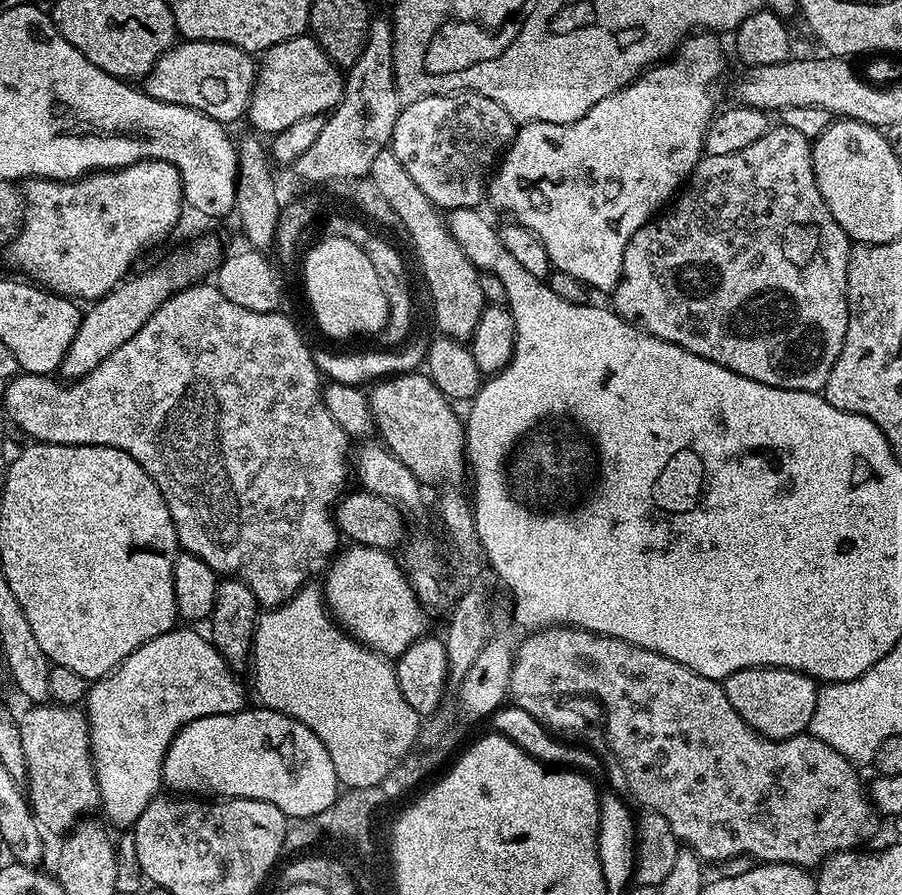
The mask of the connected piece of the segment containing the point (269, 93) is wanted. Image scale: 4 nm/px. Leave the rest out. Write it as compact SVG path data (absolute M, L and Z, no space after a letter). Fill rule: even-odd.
M311 35L295 36L278 46L269 48L259 57L256 69L256 85L248 100L246 120L260 134L275 134L294 126L301 118L324 116L344 97L345 73L324 51Z

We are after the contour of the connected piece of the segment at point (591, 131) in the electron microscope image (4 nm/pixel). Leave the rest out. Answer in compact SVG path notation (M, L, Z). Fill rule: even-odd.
M707 30L689 34L680 41L675 53L663 62L652 65L651 68L640 73L639 77L631 84L620 88L614 94L602 98L582 118L578 118L573 124L555 124L554 122L538 122L531 120L528 124L519 125L516 129L516 137L508 145L507 152L500 157L488 182L486 193L487 203L493 204L500 212L505 212L505 217L511 218L515 223L526 226L546 246L546 254L550 258L553 269L558 272L570 274L570 278L578 278L580 283L589 289L611 293L616 287L622 274L622 258L628 245L628 240L634 238L634 234L657 215L683 189L689 174L694 166L705 155L704 135L708 133L708 123L717 115L716 95L720 92L720 75L724 72L724 56L720 53L720 44L715 35Z

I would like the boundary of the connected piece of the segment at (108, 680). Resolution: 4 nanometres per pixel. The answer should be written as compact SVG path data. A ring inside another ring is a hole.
M174 626L166 634L158 634L158 638L154 638L150 642L146 642L138 650L134 650L134 654L130 654L118 665L113 672L109 672L107 676L100 677L89 687L86 697L86 715L88 717L88 733L90 734L90 746L92 747L92 764L96 768L96 781L98 782L98 790L100 791L100 808L102 812L108 815L108 820L112 824L117 824L120 828L131 829L136 823L136 819L142 814L142 810L146 810L146 806L161 791L162 781L164 779L164 759L168 753L170 742L174 742L174 738L185 726L190 722L194 722L199 716L221 716L222 714L234 714L235 712L243 712L246 707L244 701L244 688L240 685L240 680L235 676L233 665L229 664L224 656L216 649L216 645L212 643L207 635L204 636L200 632L195 632L192 626Z

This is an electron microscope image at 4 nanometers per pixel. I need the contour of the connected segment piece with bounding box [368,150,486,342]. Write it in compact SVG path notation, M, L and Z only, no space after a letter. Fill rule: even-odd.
M390 150L378 154L370 166L368 176L378 186L378 194L382 194L393 207L399 220L399 227L408 231L412 239L412 248L416 251L416 260L420 263L420 272L424 275L424 284L428 287L428 296L432 299L432 316L436 319L439 330L445 337L452 340L471 341L474 330L478 326L478 318L484 313L486 301L480 285L481 273L477 265L471 264L469 253L458 246L458 242L450 234L441 209L436 208L418 190L414 178L406 174L402 162L394 158Z

